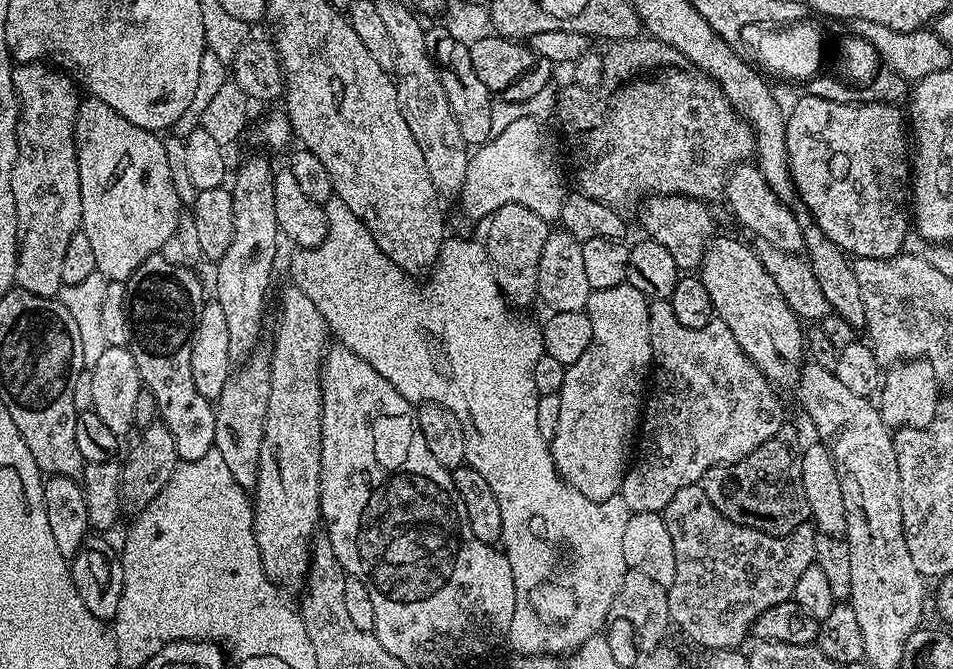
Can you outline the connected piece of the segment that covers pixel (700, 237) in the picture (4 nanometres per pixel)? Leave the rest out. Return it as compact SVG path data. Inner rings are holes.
M645 195L638 205L643 235L670 250L677 269L696 270L704 260L704 252L714 239L717 231L712 221L712 212L707 203L694 197Z

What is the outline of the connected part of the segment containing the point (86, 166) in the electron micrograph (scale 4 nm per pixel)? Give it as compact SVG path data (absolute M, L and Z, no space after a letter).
M96 96L81 99L76 112L76 157L78 178L82 190L81 229L90 238L94 249L96 270L105 280L128 281L130 274L146 262L146 258L157 255L163 249L164 240L174 235L182 205L178 194L172 191L170 162L166 162L164 141L157 133L148 132L134 122L126 122L114 106L106 106Z

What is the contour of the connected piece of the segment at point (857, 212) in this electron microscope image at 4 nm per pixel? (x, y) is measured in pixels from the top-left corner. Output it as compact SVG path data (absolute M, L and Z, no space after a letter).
M807 94L801 97L786 116L786 154L800 201L808 207L822 234L826 234L826 238L830 238L830 242L838 245L845 254L875 260L889 260L892 256L901 255L904 240L910 235L910 132L906 127L905 113L903 116L895 103L847 104Z

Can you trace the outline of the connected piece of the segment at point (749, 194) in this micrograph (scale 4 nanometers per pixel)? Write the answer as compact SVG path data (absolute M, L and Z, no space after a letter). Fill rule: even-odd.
M743 162L732 168L727 175L723 193L726 199L728 198L728 204L732 207L737 222L742 227L749 228L757 236L757 241L774 246L778 250L797 254L804 252L804 239L798 226L798 218L794 218L792 211L776 197L774 190L766 186L766 178L762 178L755 163Z

